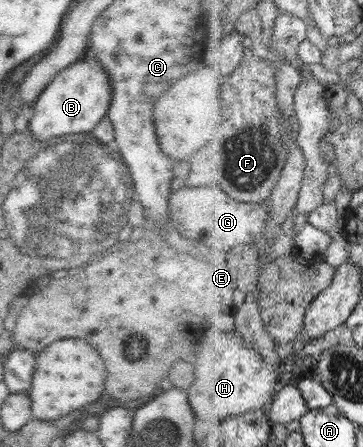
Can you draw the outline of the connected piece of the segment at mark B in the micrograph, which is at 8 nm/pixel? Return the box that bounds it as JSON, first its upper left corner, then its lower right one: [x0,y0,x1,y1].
[28,57,112,144]

